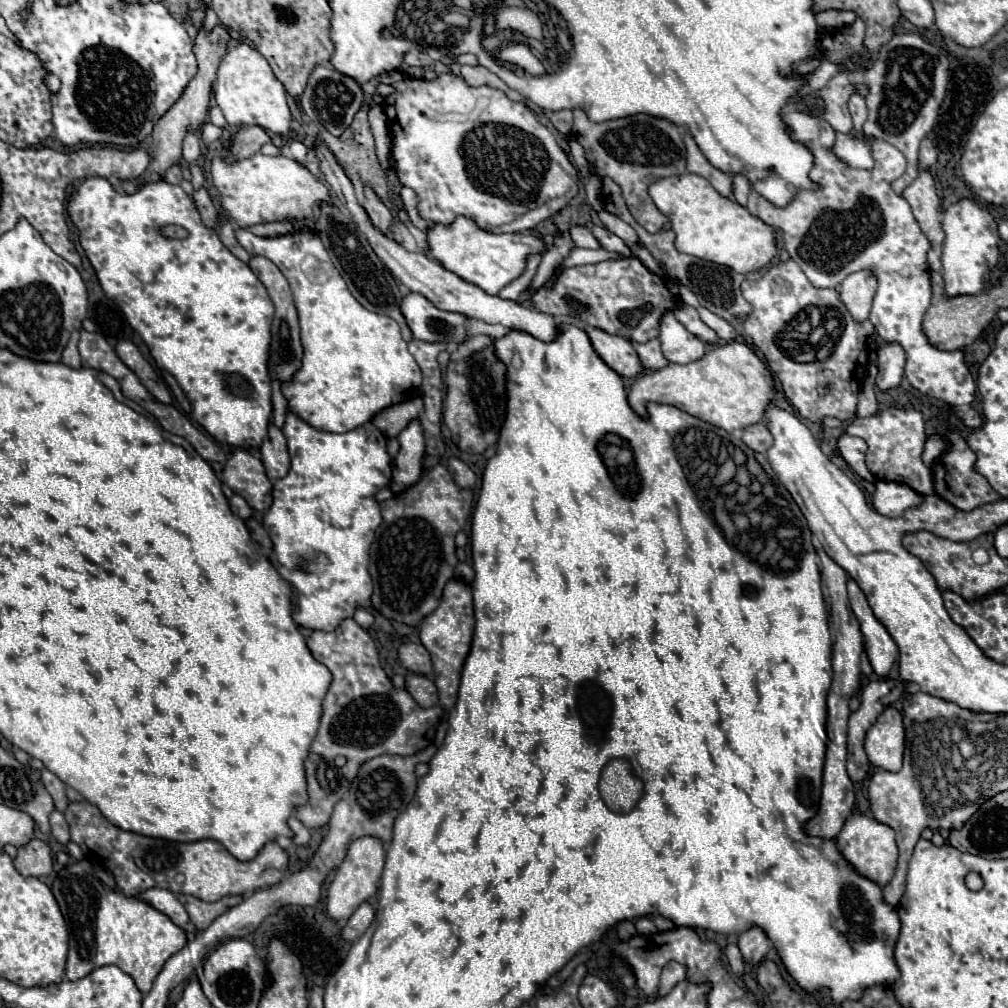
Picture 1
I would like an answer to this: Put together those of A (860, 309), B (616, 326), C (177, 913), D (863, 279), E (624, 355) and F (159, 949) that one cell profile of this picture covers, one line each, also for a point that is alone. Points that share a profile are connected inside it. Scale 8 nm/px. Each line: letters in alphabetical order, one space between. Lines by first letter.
A D
B
C
E
F

